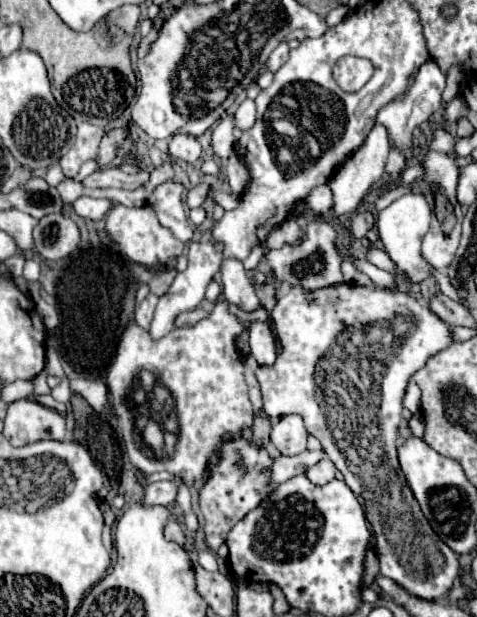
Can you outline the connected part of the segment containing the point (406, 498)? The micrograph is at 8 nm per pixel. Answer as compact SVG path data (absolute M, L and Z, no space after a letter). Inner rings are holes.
M355 283L323 287L307 293L301 285L295 285L283 297L279 297L275 309L271 311L271 321L273 333L277 327L275 337L281 345L281 351L273 365L259 365L255 373L263 391L263 413L267 417L283 417L291 413L303 417L307 431L321 441L327 457L343 473L347 487L365 499L365 515L373 527L375 549L381 561L381 575L397 581L415 597L431 601L443 599L459 575L459 559L457 553L453 553L427 523L413 491L405 481L403 471L399 469L395 441L401 423L401 401L405 387L411 375L433 353L439 353L451 345L453 333L449 325L409 293L397 289L361 287ZM375 397L379 403L377 427L381 433L373 433Z

